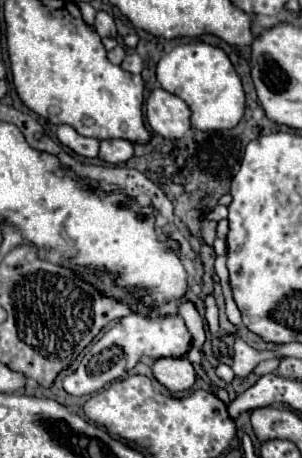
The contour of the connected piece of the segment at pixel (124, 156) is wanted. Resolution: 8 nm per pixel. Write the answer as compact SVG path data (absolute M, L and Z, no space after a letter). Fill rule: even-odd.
M112 138L100 142L100 158L108 164L124 164L134 154L134 144L124 138Z

